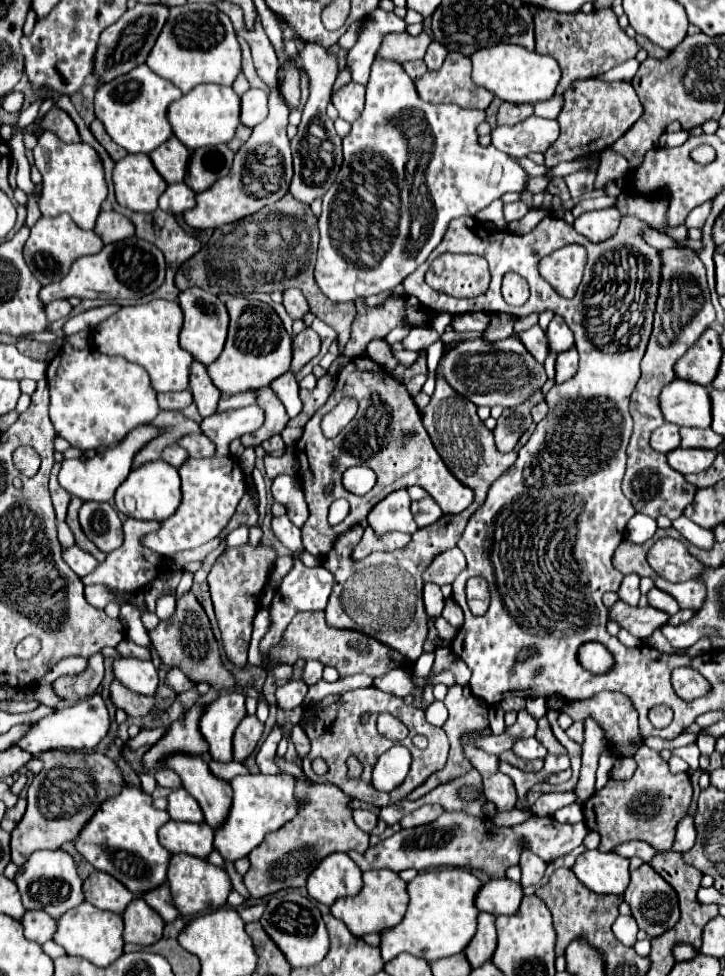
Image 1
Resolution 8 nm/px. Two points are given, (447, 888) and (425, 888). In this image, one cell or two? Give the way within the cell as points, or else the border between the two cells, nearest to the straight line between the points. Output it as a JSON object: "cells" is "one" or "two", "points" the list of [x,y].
{"cells":"one","points":[[436,885]]}

